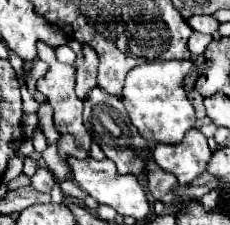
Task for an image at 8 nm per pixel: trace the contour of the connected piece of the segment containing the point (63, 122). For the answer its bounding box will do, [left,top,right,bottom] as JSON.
[38,42,92,152]

